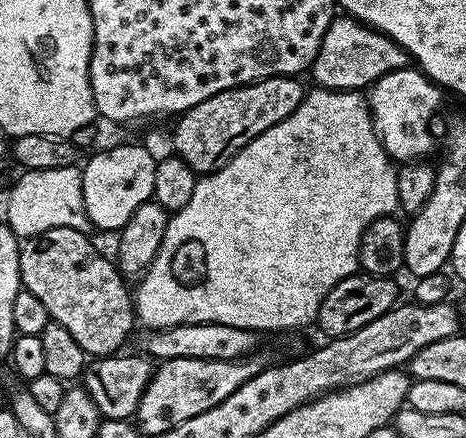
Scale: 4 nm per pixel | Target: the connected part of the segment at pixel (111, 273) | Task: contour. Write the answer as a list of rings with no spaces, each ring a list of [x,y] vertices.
[[[75,225],[66,228],[50,228],[50,232],[42,232],[38,236],[27,239],[20,248],[20,285],[23,289],[34,292],[34,296],[38,296],[38,300],[42,300],[42,304],[46,304],[46,312],[49,319],[58,324],[62,324],[62,328],[66,328],[66,332],[70,332],[70,336],[74,336],[74,340],[78,340],[78,344],[82,344],[85,355],[88,356],[111,356],[121,349],[120,346],[132,334],[132,322],[134,326],[134,298],[130,293],[129,283],[123,274],[120,273],[115,261],[111,257],[108,258],[104,254],[96,251],[96,246],[83,234],[82,231],[76,230]]]

